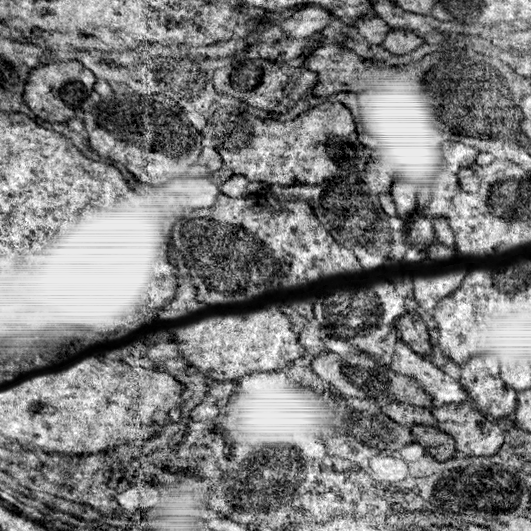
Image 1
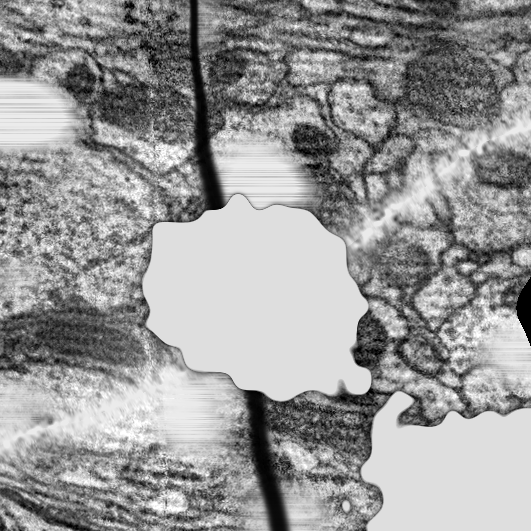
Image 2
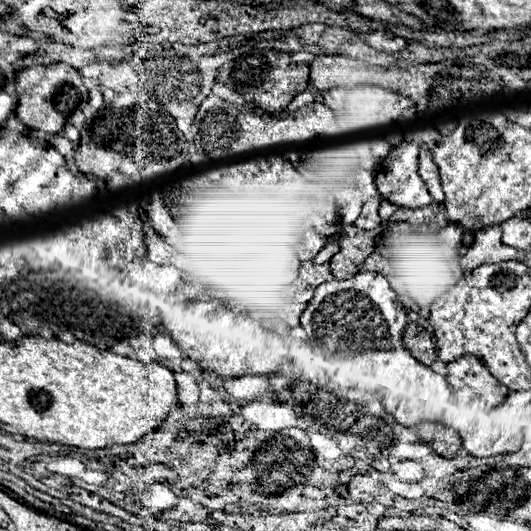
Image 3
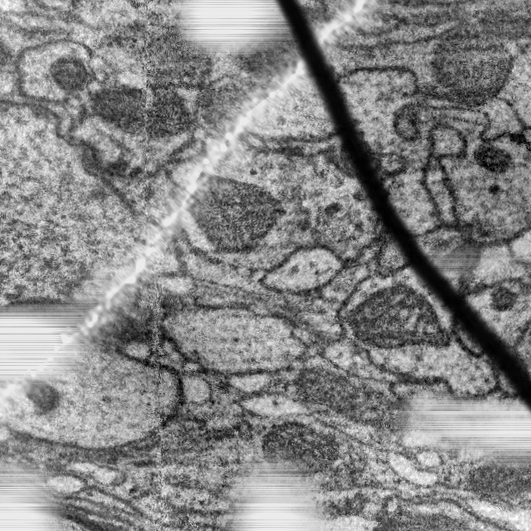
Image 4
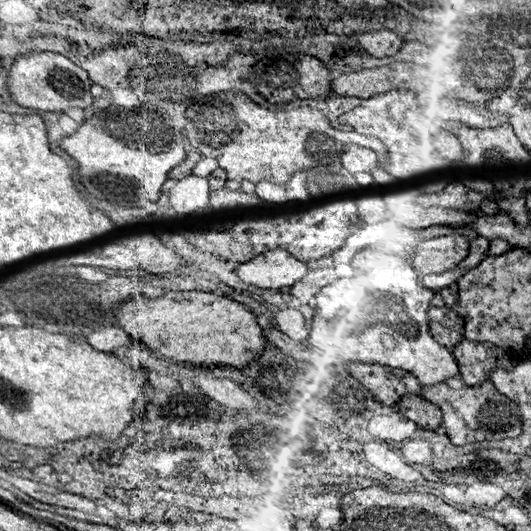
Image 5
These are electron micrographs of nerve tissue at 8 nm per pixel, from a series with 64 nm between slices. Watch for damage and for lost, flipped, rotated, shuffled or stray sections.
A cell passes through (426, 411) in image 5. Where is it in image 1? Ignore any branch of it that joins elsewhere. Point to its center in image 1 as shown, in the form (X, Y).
(436, 443)

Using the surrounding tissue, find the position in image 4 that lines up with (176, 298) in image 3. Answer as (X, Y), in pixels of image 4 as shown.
(205, 306)

